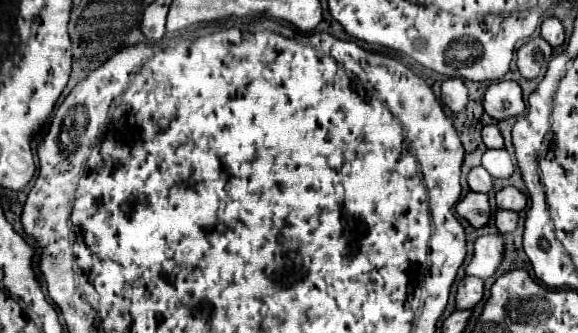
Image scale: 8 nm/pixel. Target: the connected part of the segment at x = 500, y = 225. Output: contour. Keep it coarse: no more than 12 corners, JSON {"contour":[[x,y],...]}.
{"contour":[[496,210],[498,232],[514,232],[518,214],[512,210]]}

